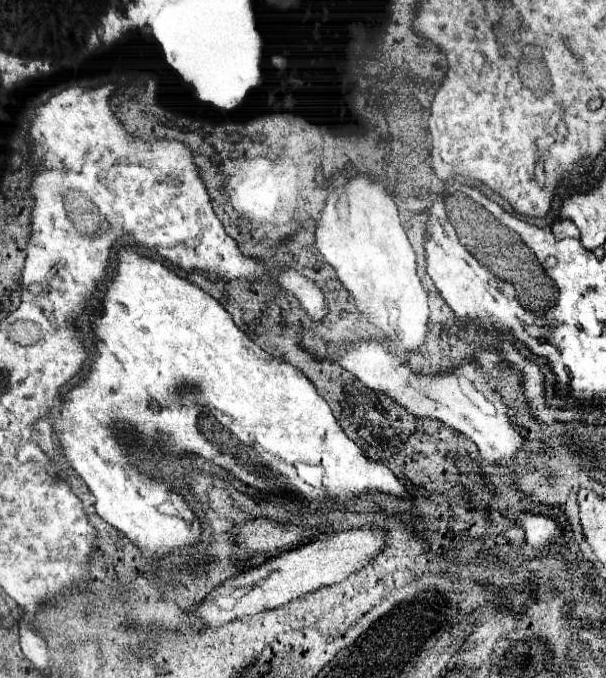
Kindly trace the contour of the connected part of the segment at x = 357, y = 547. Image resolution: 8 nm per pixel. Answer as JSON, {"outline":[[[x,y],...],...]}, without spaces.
{"outline":[[[351,530],[351,532],[341,532],[329,538],[315,540],[311,544],[303,544],[295,550],[283,552],[263,562],[253,570],[247,570],[245,574],[241,574],[231,582],[225,582],[221,588],[211,592],[201,602],[197,614],[203,616],[203,624],[207,626],[221,626],[225,622],[231,622],[247,614],[257,614],[263,610],[277,608],[311,590],[345,580],[351,572],[371,562],[377,556],[377,552],[381,552],[383,548],[385,548],[385,536],[377,530]]]}

